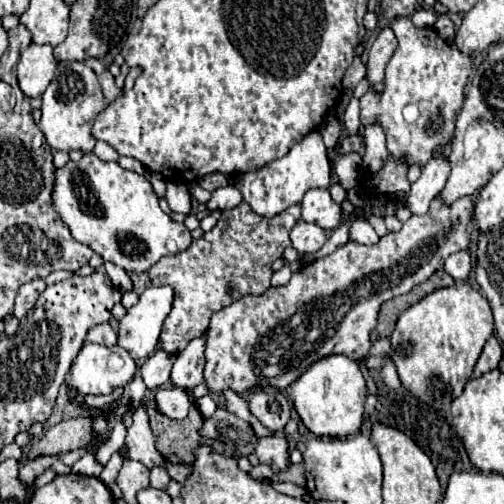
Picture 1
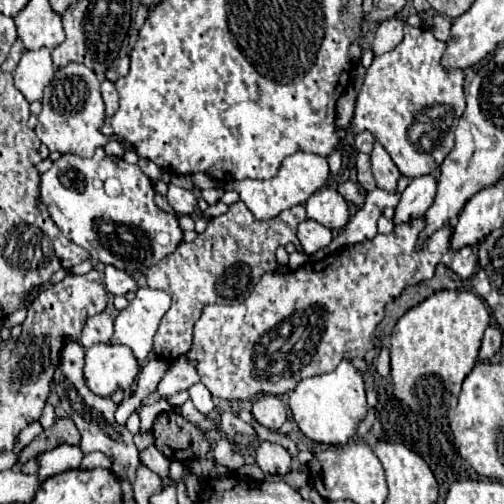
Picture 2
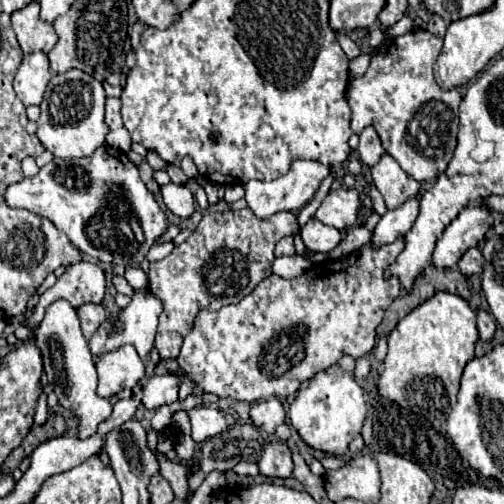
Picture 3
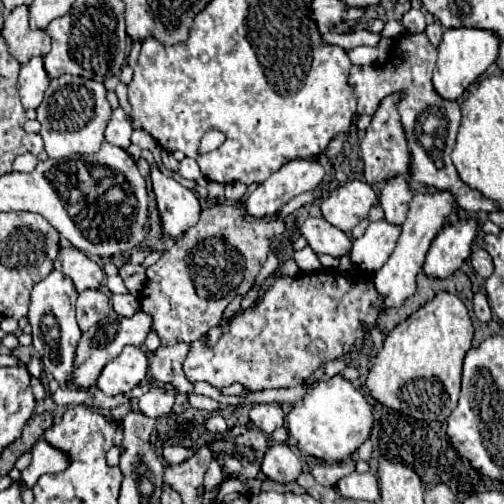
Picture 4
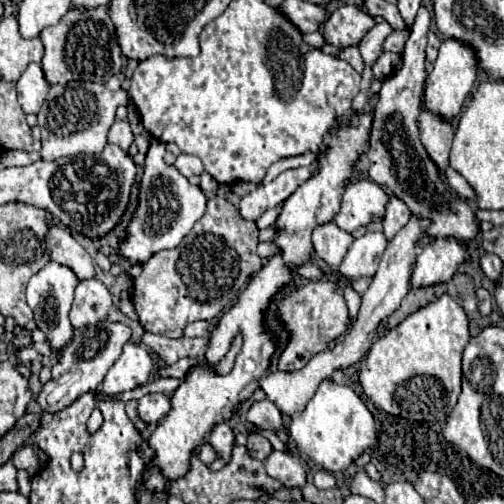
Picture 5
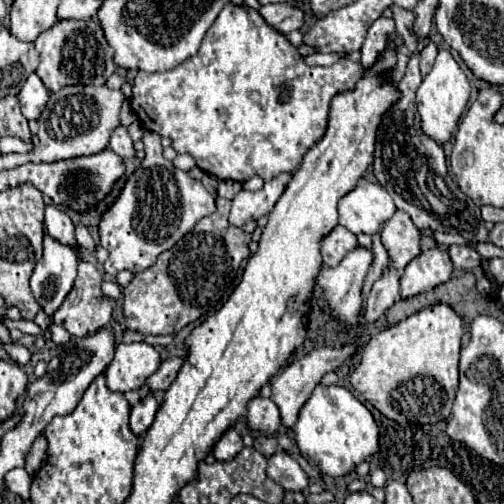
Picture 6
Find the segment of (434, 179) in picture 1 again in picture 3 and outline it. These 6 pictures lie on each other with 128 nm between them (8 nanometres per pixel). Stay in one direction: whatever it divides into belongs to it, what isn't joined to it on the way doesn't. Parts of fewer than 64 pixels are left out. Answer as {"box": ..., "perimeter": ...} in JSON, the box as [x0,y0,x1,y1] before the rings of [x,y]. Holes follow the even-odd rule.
{"box":[372,196,420,248],"perimeter":[[[414,196],[406,200],[402,206],[398,206],[396,210],[388,210],[372,232],[372,246],[380,248],[380,244],[392,244],[398,238],[402,238],[412,228],[418,216],[418,202],[420,196]]]}

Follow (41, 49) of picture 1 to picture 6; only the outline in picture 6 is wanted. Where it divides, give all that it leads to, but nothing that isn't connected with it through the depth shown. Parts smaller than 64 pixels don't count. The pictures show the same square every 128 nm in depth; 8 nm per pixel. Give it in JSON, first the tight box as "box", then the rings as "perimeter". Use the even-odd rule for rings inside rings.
{"box":[18,74,50,120],"perimeter":[[[30,74],[18,94],[18,100],[22,104],[22,114],[28,120],[38,120],[48,102],[48,96],[50,96],[50,92],[42,84],[42,80],[36,74]]]}

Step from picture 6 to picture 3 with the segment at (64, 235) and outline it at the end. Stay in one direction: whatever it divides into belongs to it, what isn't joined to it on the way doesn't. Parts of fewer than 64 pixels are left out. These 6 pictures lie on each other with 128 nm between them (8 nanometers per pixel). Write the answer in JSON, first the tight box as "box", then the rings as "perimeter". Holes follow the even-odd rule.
{"box":[26,262,106,328],"perimeter":[[[76,262],[66,268],[66,272],[56,280],[52,288],[48,288],[34,310],[34,316],[26,322],[26,326],[34,328],[44,316],[46,306],[50,306],[58,298],[66,298],[74,308],[78,308],[84,302],[100,304],[106,292],[106,278],[98,264],[92,262]]]}

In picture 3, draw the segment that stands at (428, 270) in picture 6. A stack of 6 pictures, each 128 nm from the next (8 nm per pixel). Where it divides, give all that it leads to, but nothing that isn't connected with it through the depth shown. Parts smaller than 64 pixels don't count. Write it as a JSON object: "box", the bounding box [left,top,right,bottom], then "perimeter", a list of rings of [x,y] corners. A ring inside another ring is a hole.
{"box":[432,204,494,268],"perimeter":[[[474,204],[472,208],[466,206],[438,238],[432,264],[436,268],[456,266],[468,248],[474,248],[480,240],[484,240],[492,222],[494,220],[490,216],[490,210],[482,204]]]}

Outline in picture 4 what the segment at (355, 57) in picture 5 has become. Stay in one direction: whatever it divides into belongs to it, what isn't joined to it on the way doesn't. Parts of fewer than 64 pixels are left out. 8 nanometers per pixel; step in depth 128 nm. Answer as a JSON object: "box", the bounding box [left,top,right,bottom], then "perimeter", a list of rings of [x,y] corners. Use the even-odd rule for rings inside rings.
{"box":[350,32,498,212],"perimeter":[[[404,32],[404,34],[400,36],[400,40],[396,42],[396,46],[390,50],[390,54],[392,54],[392,56],[386,60],[384,66],[352,66],[352,70],[350,70],[350,84],[356,88],[356,96],[358,96],[358,112],[360,112],[360,114],[374,114],[374,112],[378,110],[378,104],[382,102],[384,96],[388,96],[388,94],[392,94],[392,92],[406,92],[406,98],[400,102],[398,110],[400,110],[400,116],[402,116],[402,126],[404,126],[404,132],[406,132],[406,138],[408,138],[408,148],[410,148],[410,154],[412,154],[412,164],[410,164],[410,172],[412,172],[412,174],[410,174],[410,180],[414,180],[414,182],[422,182],[422,184],[426,184],[426,186],[434,186],[434,188],[438,188],[438,190],[448,190],[448,192],[452,192],[454,198],[456,198],[456,202],[460,204],[460,208],[464,208],[464,210],[468,210],[468,212],[496,212],[496,210],[498,210],[496,202],[492,202],[490,198],[482,196],[482,194],[476,192],[474,188],[468,188],[468,186],[460,180],[460,176],[458,176],[458,172],[456,172],[456,168],[454,168],[454,164],[452,164],[452,160],[450,160],[450,152],[452,152],[452,148],[454,148],[456,134],[458,134],[458,126],[460,126],[460,106],[458,106],[458,102],[450,102],[450,100],[440,98],[440,96],[436,94],[436,90],[432,88],[432,70],[434,70],[434,66],[436,66],[436,48],[430,44],[428,36],[426,36],[424,32],[422,32],[422,34],[410,34],[410,32]]]}

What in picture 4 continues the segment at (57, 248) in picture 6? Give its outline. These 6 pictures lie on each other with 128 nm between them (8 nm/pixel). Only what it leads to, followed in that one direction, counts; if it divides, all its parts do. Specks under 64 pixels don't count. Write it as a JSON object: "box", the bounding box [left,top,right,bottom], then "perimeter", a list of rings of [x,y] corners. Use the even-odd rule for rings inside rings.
{"box":[28,270,82,388],"perimeter":[[[52,270],[44,280],[40,280],[30,292],[30,306],[28,306],[28,320],[32,326],[32,346],[42,358],[44,368],[58,380],[60,388],[66,388],[70,382],[70,374],[74,370],[74,356],[76,344],[82,336],[76,318],[74,318],[74,304],[76,304],[76,290],[72,280],[64,276],[60,270]]]}

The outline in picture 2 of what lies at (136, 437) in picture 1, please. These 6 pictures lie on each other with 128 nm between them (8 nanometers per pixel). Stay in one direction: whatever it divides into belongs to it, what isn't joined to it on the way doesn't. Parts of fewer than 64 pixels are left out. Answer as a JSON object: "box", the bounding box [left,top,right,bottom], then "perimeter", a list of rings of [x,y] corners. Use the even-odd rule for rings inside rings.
{"box":[138,398,170,478],"perimeter":[[[158,398],[158,400],[152,400],[148,404],[142,404],[140,410],[138,410],[138,416],[142,420],[142,426],[140,426],[140,432],[148,432],[152,430],[152,422],[158,414],[164,414],[164,412],[170,412],[170,404],[164,400],[164,398]],[[154,446],[142,450],[140,458],[142,458],[142,464],[148,466],[152,472],[160,474],[162,478],[168,478],[168,458],[162,452],[158,452]]]}

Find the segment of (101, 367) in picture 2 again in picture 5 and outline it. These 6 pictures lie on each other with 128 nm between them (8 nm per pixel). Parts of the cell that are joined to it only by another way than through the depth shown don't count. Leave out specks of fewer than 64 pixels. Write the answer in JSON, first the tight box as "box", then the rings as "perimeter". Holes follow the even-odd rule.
{"box":[102,342,154,396],"perimeter":[[[128,342],[124,344],[120,358],[108,370],[102,382],[102,392],[108,396],[116,396],[120,392],[134,390],[150,378],[152,368],[154,368],[152,356],[142,346]]]}

